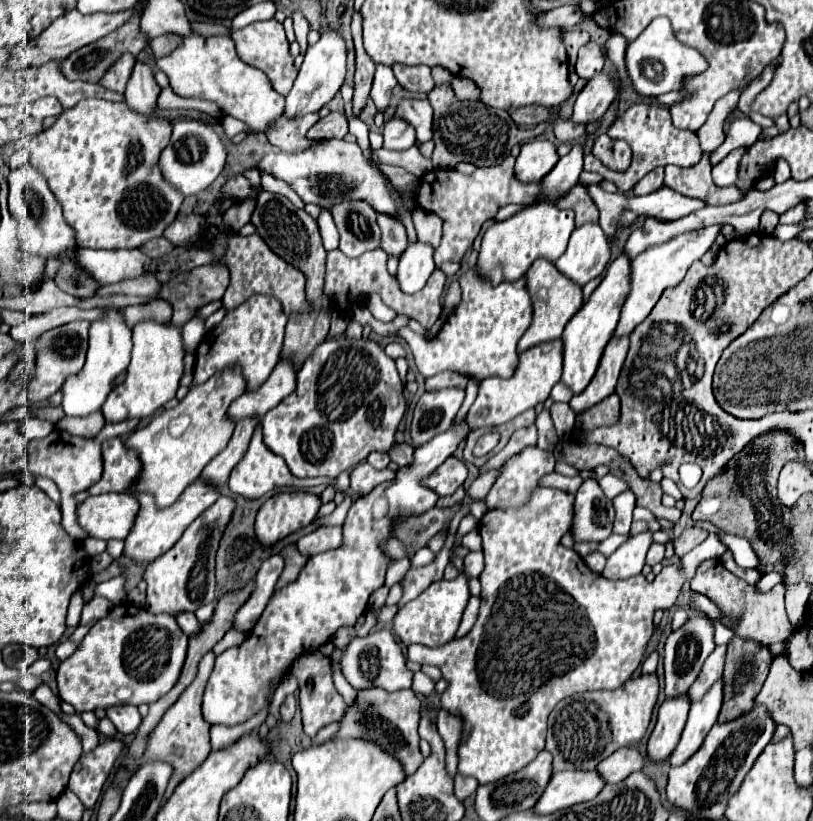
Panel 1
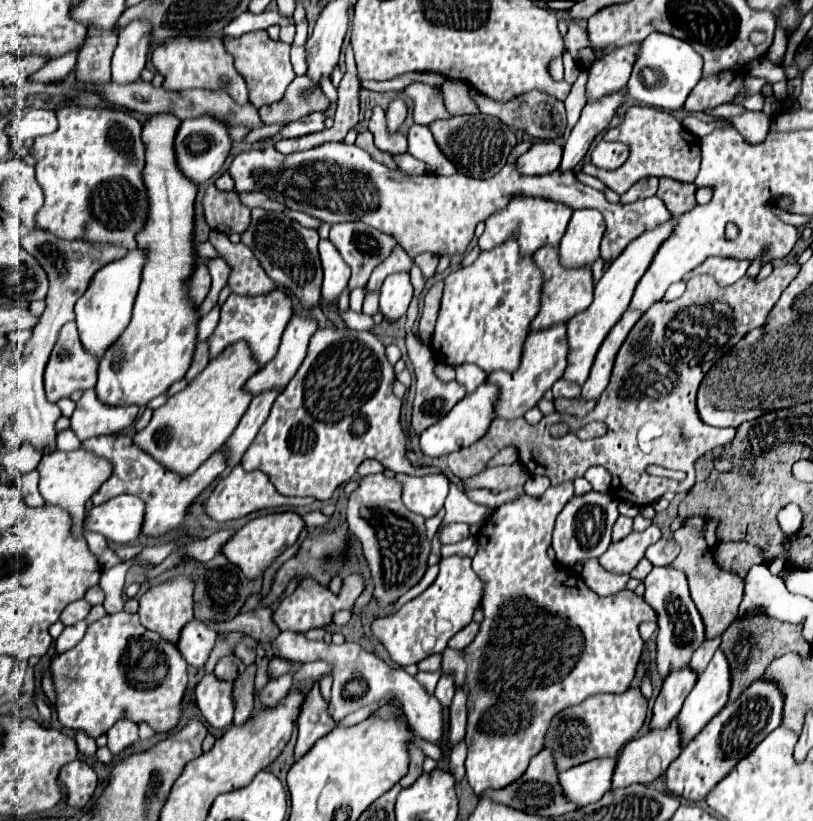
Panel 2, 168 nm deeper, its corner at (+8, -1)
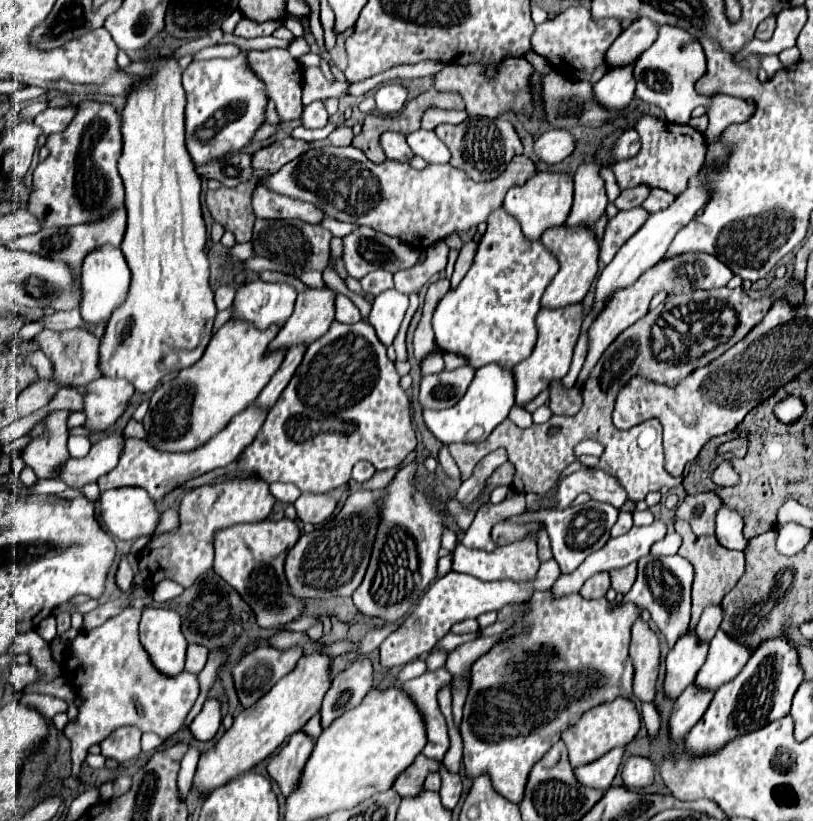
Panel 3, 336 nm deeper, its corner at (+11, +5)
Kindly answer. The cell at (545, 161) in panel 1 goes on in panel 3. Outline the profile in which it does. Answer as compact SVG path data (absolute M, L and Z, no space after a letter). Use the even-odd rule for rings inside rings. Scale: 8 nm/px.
M567 130L543 132L533 144L537 158L549 166L567 158L573 152L573 148L575 148L575 138Z

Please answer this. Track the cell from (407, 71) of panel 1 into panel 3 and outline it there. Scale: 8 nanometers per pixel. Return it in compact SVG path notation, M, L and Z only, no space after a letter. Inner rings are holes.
M427 108L421 118L421 128L433 130L437 124L461 124L467 118L467 112L459 110L443 110L443 108Z

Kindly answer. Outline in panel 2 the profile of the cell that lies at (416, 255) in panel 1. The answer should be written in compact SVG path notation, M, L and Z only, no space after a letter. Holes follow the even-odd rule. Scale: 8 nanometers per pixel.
M408 274L388 276L380 290L380 312L388 322L396 322L406 314L412 300L412 284Z

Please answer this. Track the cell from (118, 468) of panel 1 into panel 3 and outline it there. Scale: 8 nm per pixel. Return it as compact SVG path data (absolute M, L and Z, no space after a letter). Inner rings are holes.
M249 406L247 410L237 414L207 444L203 444L201 448L191 450L191 452L161 452L161 450L151 448L145 440L123 436L125 446L123 446L119 464L109 474L105 474L105 476L101 476L97 480L99 490L105 492L105 490L111 490L115 486L139 486L139 488L145 488L153 500L161 500L165 494L169 494L177 486L185 484L187 480L197 478L197 476L201 476L201 474L205 474L209 470L223 468L227 464L235 462L237 456L241 454L241 450L253 442L255 434L259 432L261 424L265 422L265 416L267 416L265 410L259 410L257 406Z

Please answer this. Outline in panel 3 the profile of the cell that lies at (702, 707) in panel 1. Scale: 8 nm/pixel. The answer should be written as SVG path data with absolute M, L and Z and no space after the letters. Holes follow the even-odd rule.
M717 630L709 644L707 662L701 666L695 678L695 686L715 692L721 684L733 680L749 660L749 648L731 640L723 630Z

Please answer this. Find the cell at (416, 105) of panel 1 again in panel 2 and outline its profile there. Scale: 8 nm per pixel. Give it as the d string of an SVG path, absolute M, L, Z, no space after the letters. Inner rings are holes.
M414 124L408 130L408 152L414 158L418 158L424 164L428 164L430 172L434 172L434 174L452 176L456 172L456 168L452 166L452 162L438 148L438 144L436 144L430 128L424 128L424 126Z

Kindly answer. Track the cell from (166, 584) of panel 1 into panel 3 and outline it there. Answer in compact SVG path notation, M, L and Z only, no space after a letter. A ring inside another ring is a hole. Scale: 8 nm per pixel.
M145 608L139 624L141 644L155 668L167 676L183 670L187 640L181 632L181 614L171 608Z

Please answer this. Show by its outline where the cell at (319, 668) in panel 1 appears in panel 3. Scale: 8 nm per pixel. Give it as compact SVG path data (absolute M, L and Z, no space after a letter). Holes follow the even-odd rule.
M299 730L289 738L287 746L283 746L281 752L269 760L267 772L279 784L283 796L287 796L297 784L299 774L307 758L311 756L311 750L313 750L313 738L303 730Z

